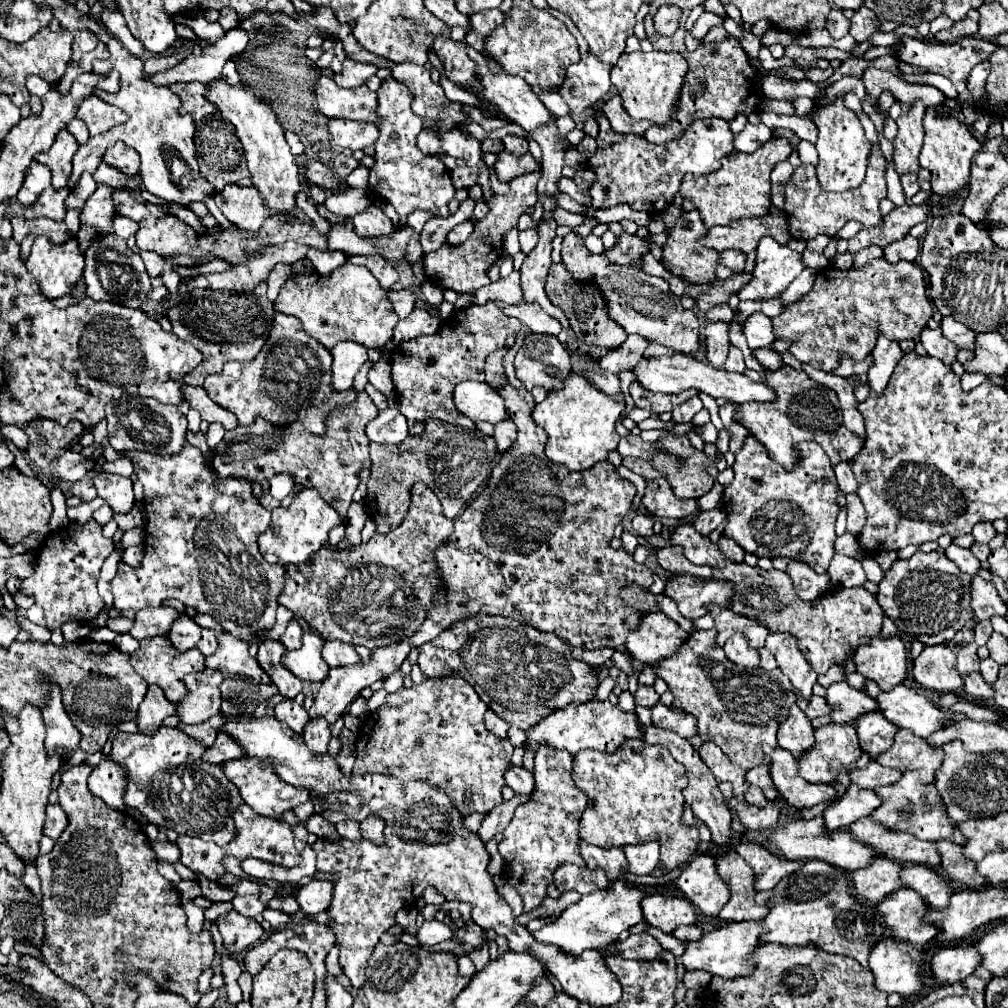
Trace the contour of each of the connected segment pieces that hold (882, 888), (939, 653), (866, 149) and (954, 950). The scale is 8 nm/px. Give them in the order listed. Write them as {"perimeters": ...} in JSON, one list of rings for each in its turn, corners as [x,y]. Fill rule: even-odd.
{"perimeters":[[[[875,856],[867,868],[851,870],[849,878],[853,882],[853,894],[869,902],[879,902],[883,896],[903,888],[899,870],[901,864],[883,856]]],[[[925,646],[919,658],[913,660],[913,678],[923,686],[939,694],[959,694],[963,690],[963,678],[955,668],[955,654],[949,646]]],[[[837,98],[835,102],[821,106],[813,112],[813,124],[819,130],[819,140],[815,144],[819,152],[819,164],[817,164],[819,184],[831,192],[857,188],[865,178],[865,170],[867,170],[871,146],[873,146],[867,140],[857,114],[843,104],[843,98]]],[[[961,944],[939,950],[931,960],[931,980],[939,986],[963,982],[979,966],[979,952],[975,946]]]]}

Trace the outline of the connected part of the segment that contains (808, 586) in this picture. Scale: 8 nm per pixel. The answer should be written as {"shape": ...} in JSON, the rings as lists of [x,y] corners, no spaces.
{"shape":[[[773,558],[773,566],[791,576],[795,594],[801,600],[819,598],[829,588],[829,574],[817,574],[809,564],[793,558]]]}

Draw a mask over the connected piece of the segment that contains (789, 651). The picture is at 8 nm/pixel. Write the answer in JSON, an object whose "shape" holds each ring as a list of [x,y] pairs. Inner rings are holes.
{"shape":[[[773,632],[767,636],[765,648],[775,656],[783,674],[789,676],[791,684],[805,696],[811,696],[811,688],[817,682],[817,674],[811,668],[809,660],[801,652],[797,638],[789,632]]]}

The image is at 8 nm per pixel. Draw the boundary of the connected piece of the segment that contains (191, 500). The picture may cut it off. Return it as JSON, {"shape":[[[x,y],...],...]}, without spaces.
{"shape":[[[187,442],[183,444],[183,450],[173,456],[129,452],[129,458],[135,462],[135,474],[145,488],[145,556],[139,568],[119,562],[117,576],[111,580],[115,608],[121,612],[139,612],[143,608],[157,608],[167,598],[177,598],[185,606],[213,616],[229,634],[241,640],[249,640],[259,630],[271,628],[275,624],[275,610],[279,606],[277,598],[285,588],[287,570],[283,566],[269,564],[259,554],[257,538],[271,524],[271,512],[267,512],[251,494],[251,484],[231,478],[213,482],[211,470],[203,460],[201,450]]]}

